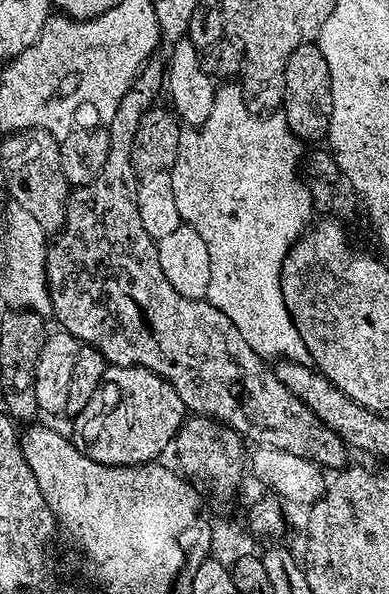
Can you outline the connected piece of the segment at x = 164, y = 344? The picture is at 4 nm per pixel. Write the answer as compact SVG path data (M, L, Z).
M155 55L143 65L142 70L134 78L134 82L130 84L130 89L124 95L124 99L120 99L120 103L116 107L116 115L112 115L112 119L108 123L110 130L108 160L104 162L104 168L100 171L100 175L96 175L96 179L92 179L92 183L77 186L70 196L66 198L66 221L46 250L46 282L50 288L52 317L55 317L62 324L59 326L65 332L73 335L82 345L90 345L96 351L100 351L100 355L104 355L104 359L110 365L136 365L139 369L152 371L157 377L167 381L176 391L176 395L180 395L180 399L186 404L187 410L191 414L213 417L215 421L221 421L222 424L227 425L230 429L242 434L247 442L255 441L253 443L255 446L288 451L292 455L310 458L323 470L334 469L333 471L341 471L347 468L348 465L348 461L346 461L346 453L348 453L346 442L338 437L336 431L330 430L305 403L277 378L275 370L267 364L259 353L252 351L252 347L248 347L248 342L244 339L244 335L240 335L240 331L236 331L232 319L228 319L228 315L224 315L224 311L220 311L210 301L205 299L197 301L196 299L188 299L184 295L180 295L180 291L176 291L176 287L172 287L172 283L168 283L168 278L164 275L164 271L160 271L160 259L158 258L158 246L155 238L150 237L148 231L144 231L144 223L140 223L140 211L138 210L138 183L140 177L135 170L134 160L132 159L132 143L136 143L136 127L140 127L140 119L157 102L154 100L158 97L158 88L160 90L163 88L166 79L167 62L163 58L161 61L160 57Z

